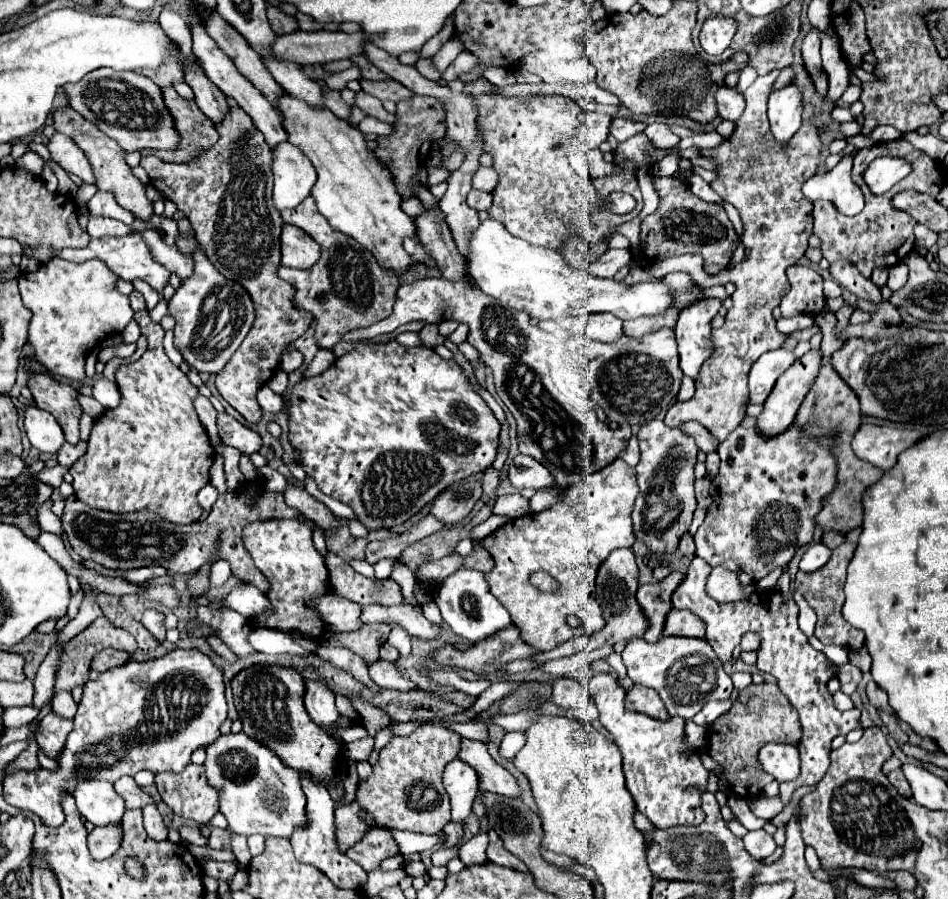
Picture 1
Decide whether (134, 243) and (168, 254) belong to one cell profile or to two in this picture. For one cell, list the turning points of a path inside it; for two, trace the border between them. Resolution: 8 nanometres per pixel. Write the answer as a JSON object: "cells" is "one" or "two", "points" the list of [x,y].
{"cells":"two","points":[[141,232],[145,237],[146,243],[150,246],[153,256],[159,262],[162,262],[162,265],[165,265],[172,273]]}

